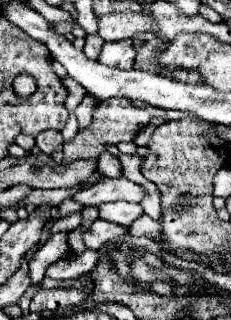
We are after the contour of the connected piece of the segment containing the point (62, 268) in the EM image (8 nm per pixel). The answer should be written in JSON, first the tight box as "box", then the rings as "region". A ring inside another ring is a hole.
{"box":[46,250,98,280],"region":[[[86,250],[80,256],[68,254],[66,258],[50,264],[46,268],[46,276],[56,278],[56,280],[72,280],[72,278],[92,272],[96,268],[96,264],[98,264],[98,252],[94,252],[94,250]]]}

